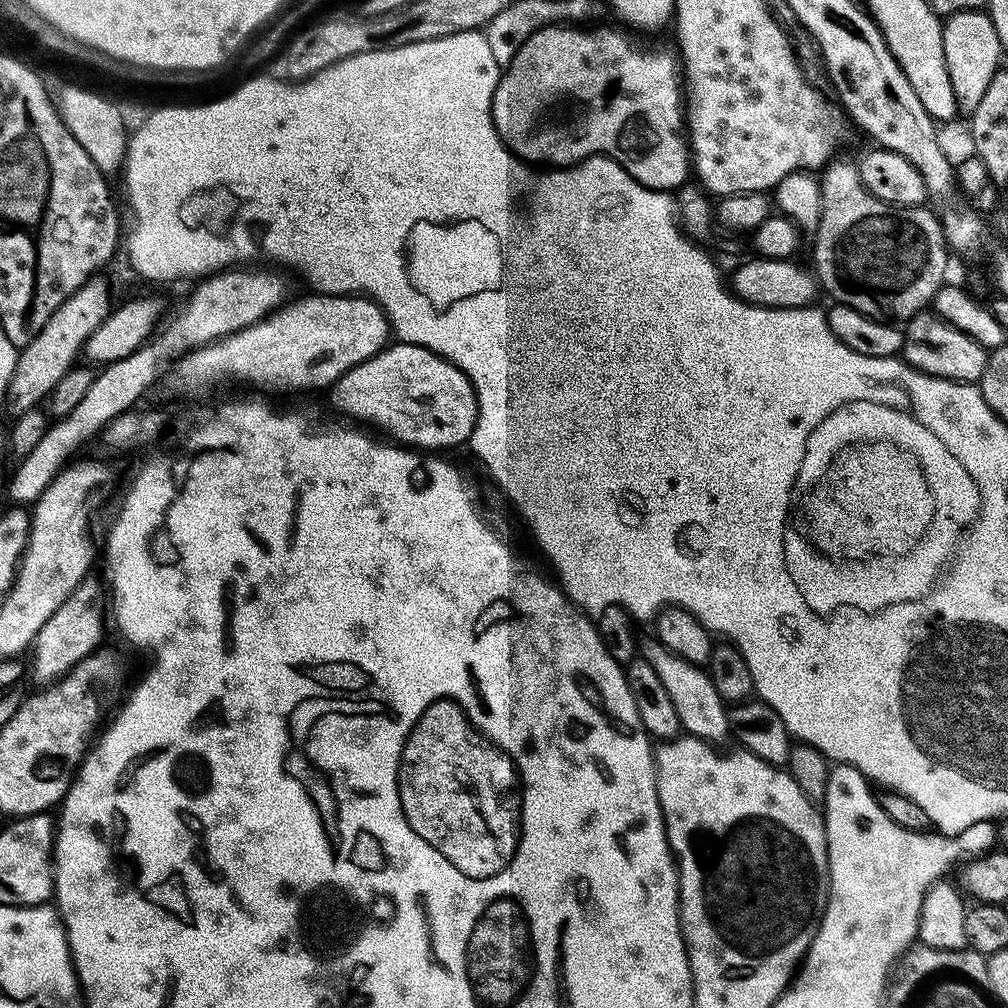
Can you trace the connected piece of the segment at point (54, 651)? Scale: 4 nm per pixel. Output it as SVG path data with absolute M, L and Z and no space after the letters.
M92 578L83 580L77 588L58 606L58 610L41 626L36 635L36 661L30 664L30 676L37 680L37 685L47 686L60 679L75 664L95 653L101 647L100 639L104 636L104 612L100 607L104 600L100 597L100 588Z

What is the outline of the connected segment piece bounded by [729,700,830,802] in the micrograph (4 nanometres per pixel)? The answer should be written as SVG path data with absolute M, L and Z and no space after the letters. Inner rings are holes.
M748 700L733 705L729 709L729 729L733 739L736 738L745 751L754 753L755 756L776 767L787 765L788 771L808 797L814 802L823 799L830 771L827 757L823 756L816 748L805 744L794 745L796 747L790 752L792 738L789 730L785 726L784 719L770 705L761 700ZM787 760L789 765L786 763Z

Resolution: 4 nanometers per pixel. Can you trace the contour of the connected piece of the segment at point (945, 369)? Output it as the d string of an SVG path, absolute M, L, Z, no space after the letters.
M928 310L916 313L907 321L902 356L908 365L928 376L958 380L961 384L979 382L988 361L988 352L981 344L974 342L974 338Z

